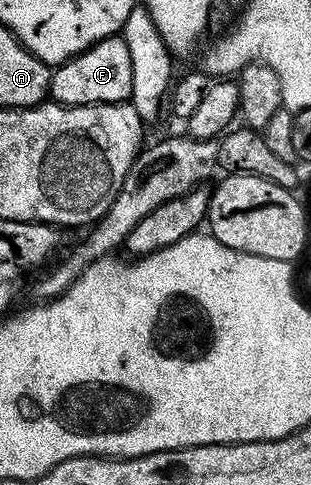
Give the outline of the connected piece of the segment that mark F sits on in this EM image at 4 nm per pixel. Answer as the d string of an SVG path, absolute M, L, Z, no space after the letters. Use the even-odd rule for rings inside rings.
M105 37L91 49L85 49L71 61L65 61L50 74L50 97L59 105L111 105L117 101L129 102L134 90L132 55L128 53L125 37Z

